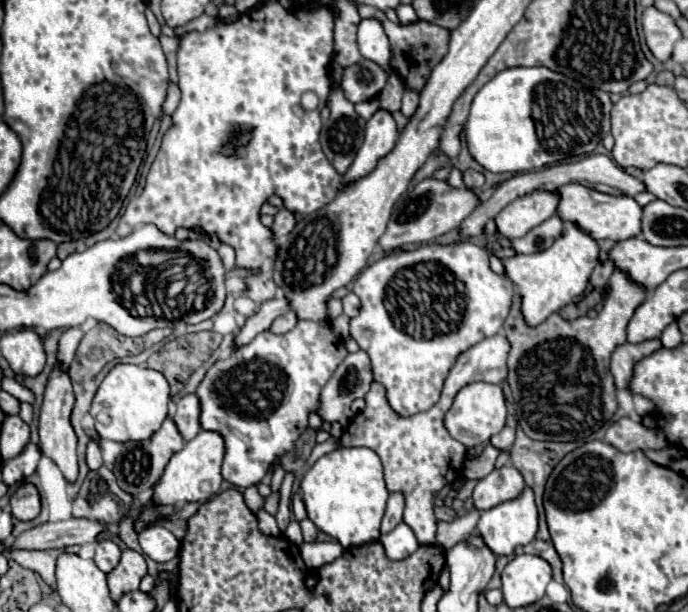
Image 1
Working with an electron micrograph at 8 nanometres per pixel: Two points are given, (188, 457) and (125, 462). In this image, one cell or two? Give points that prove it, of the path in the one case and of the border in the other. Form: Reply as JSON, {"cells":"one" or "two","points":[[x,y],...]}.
{"cells":"two","points":[[154,487],[163,475],[164,469],[172,455],[181,451],[184,448],[185,442]]}

